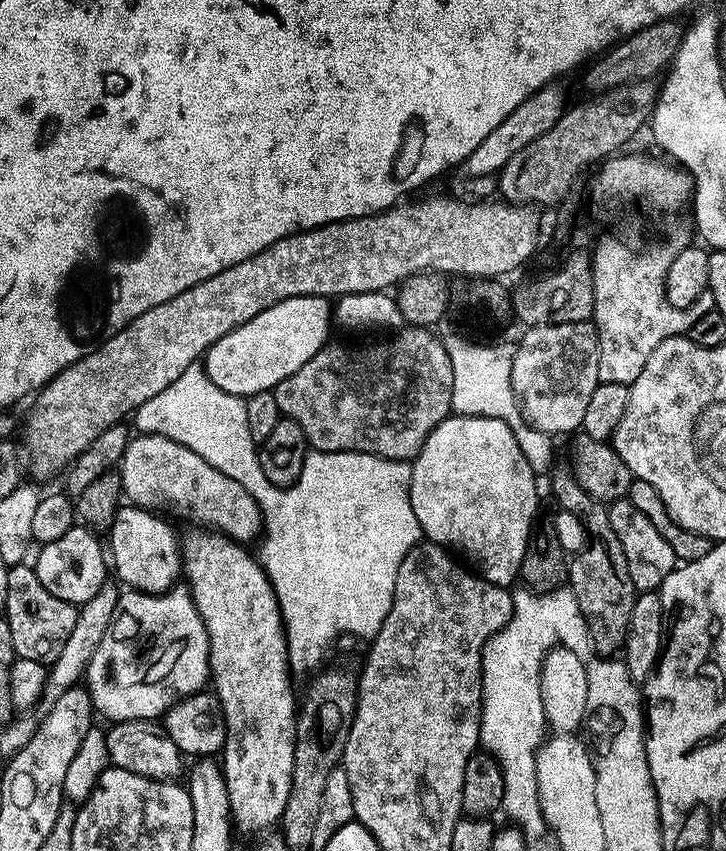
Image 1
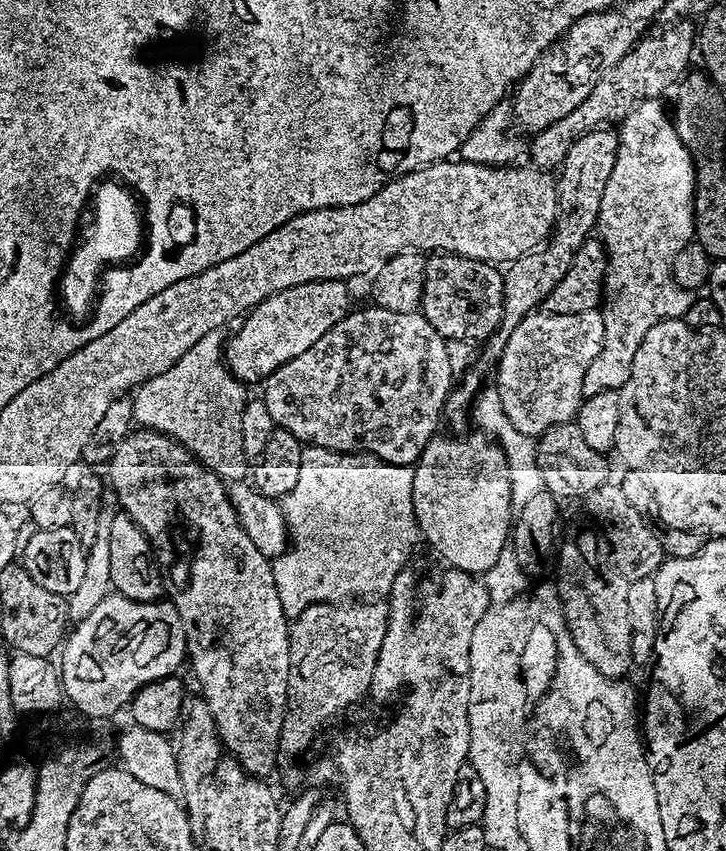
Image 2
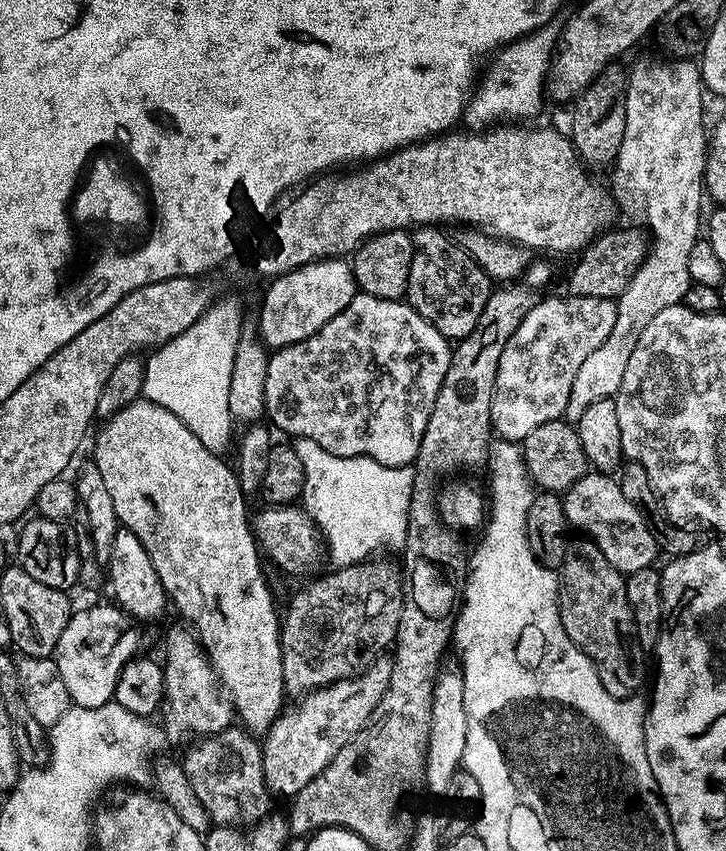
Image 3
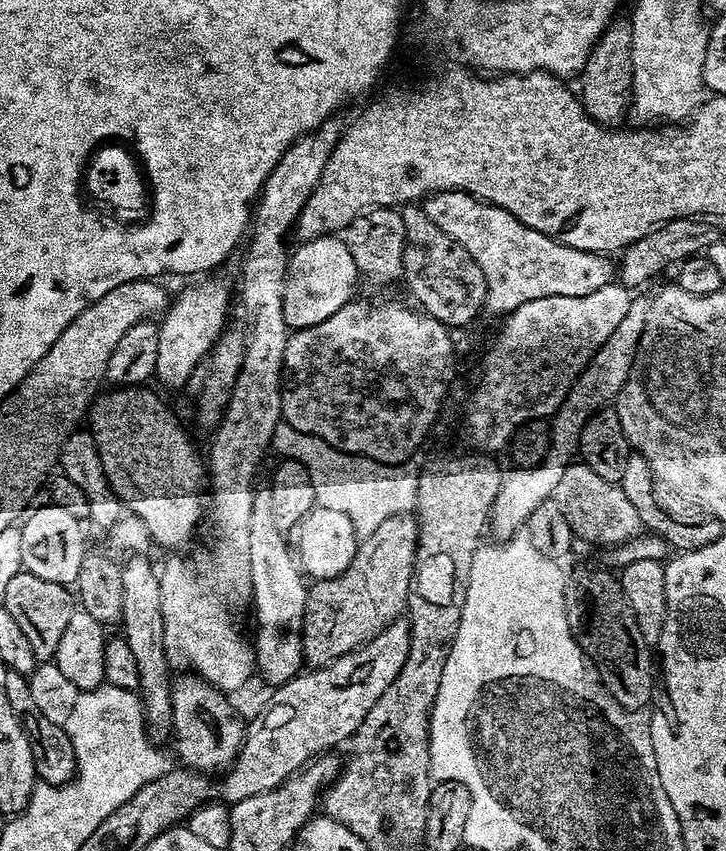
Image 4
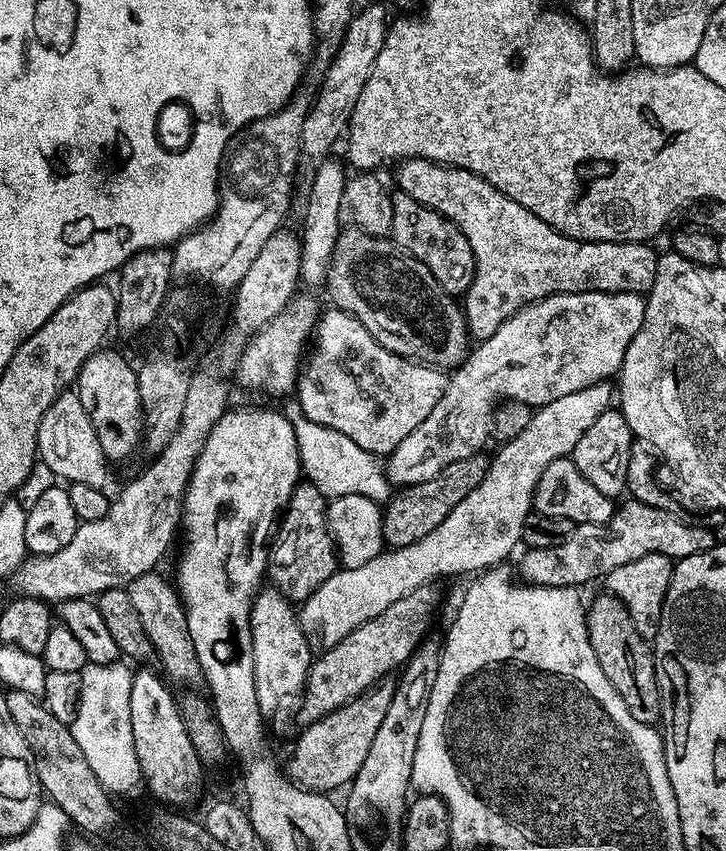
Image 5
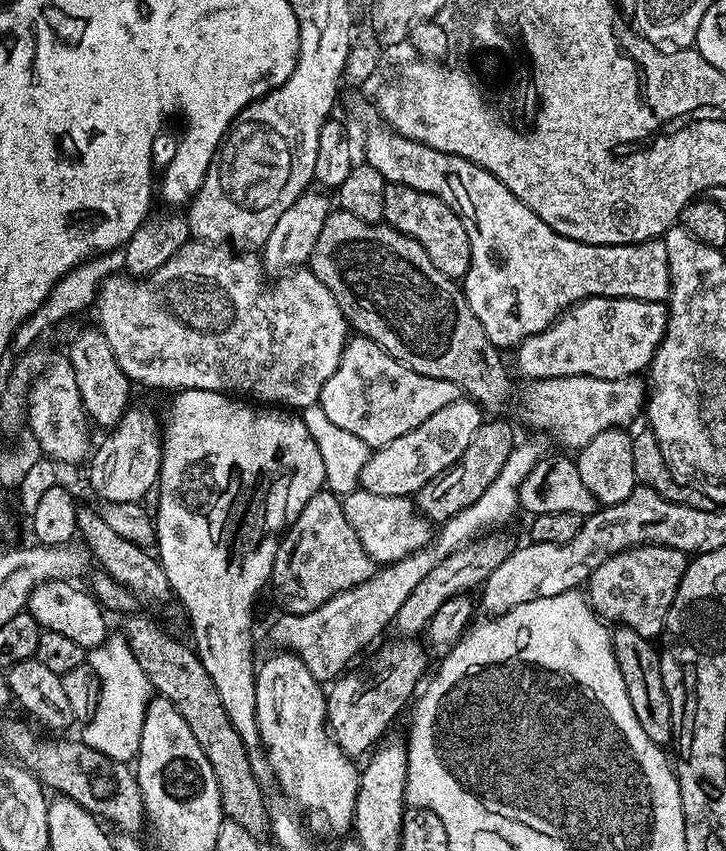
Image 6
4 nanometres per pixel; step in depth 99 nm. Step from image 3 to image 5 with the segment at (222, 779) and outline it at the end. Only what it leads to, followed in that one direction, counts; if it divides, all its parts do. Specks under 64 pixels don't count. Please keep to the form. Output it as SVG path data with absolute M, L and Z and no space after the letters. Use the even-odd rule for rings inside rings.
M153 570L142 574L136 580L127 581L126 587L130 602L134 606L134 610L138 610L138 614L142 618L144 633L150 638L155 659L160 659L161 666L159 665L159 667L162 669L163 675L173 685L203 685L204 671L198 662L194 642L190 638L188 614L184 611L180 593L169 581L168 585L158 573L159 571Z

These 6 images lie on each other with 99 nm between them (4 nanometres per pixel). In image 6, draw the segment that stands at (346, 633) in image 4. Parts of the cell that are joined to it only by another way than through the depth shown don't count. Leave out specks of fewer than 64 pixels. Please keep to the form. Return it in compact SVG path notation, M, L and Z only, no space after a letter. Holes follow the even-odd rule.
M504 418L485 419L478 426L474 438L470 438L470 446L466 446L459 462L414 494L414 504L421 516L427 516L433 522L449 520L454 514L466 510L466 506L478 502L482 494L486 494L486 486L490 486L490 482L502 474L502 466L506 466L506 458L510 458L518 440L506 421Z

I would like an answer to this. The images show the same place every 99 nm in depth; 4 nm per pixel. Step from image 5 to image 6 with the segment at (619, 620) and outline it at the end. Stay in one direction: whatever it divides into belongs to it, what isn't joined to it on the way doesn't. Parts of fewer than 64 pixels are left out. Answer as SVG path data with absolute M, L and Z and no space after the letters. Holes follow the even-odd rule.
M620 626L612 632L614 658L618 662L618 670L622 670L622 682L626 682L626 694L630 694L630 706L634 706L634 718L638 718L642 730L646 730L649 744L668 746L673 743L672 699L662 678L660 654L649 637L638 634L634 630Z

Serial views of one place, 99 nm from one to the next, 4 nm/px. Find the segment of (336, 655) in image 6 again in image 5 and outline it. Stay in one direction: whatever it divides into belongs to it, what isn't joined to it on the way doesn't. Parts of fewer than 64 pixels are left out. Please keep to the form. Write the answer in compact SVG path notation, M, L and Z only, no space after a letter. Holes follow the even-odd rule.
M605 382L591 384L574 394L566 394L566 398L554 398L554 402L539 405L533 411L530 426L526 426L522 434L499 445L501 448L497 450L496 457L491 457L488 472L480 485L470 494L466 494L466 498L462 498L462 502L458 502L458 506L454 506L454 510L450 510L450 514L446 514L446 518L438 527L430 530L426 538L405 548L385 550L380 555L370 558L366 566L341 567L330 578L326 578L326 582L322 582L322 586L318 586L318 590L314 590L314 594L310 594L308 600L299 605L300 625L308 643L316 650L333 648L358 626L362 626L367 620L378 618L378 614L382 614L386 606L394 606L398 598L406 598L410 590L418 590L418 586L432 584L439 576L460 576L463 572L480 574L503 565L504 559L515 550L516 543L521 543L524 523L528 513L533 511L532 495L538 486L538 478L542 478L542 470L546 470L546 466L550 466L550 462L558 458L571 457L574 446L578 446L582 434L590 430L590 425L598 418L598 414L609 411L611 404L608 403L611 400L613 403L614 388L611 383Z

